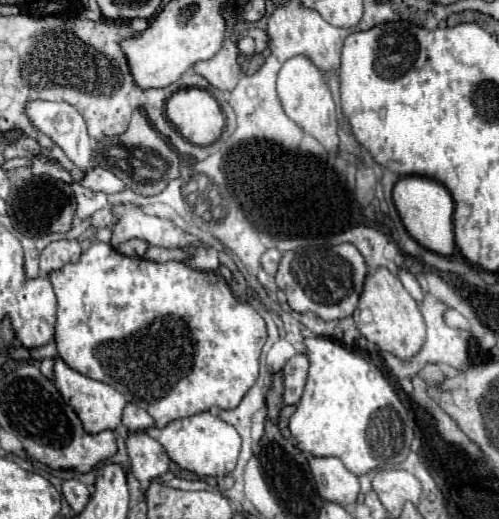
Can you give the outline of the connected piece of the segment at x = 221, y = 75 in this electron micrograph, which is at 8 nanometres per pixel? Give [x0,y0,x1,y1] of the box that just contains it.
[193,39,241,91]

